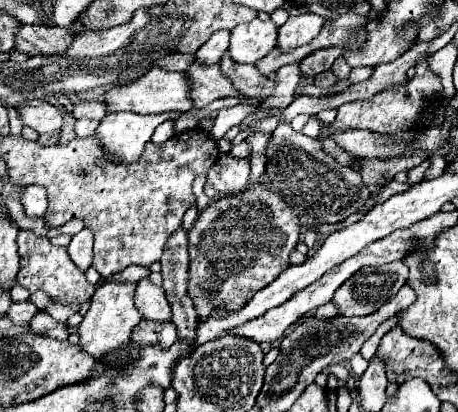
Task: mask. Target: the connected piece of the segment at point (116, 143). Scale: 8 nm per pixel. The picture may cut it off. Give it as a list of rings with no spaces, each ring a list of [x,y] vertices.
[[[111,112],[101,120],[95,138],[99,140],[105,158],[109,158],[111,162],[135,162],[141,156],[143,146],[151,140],[153,130],[161,122],[177,116],[179,114],[173,112],[157,116]]]

